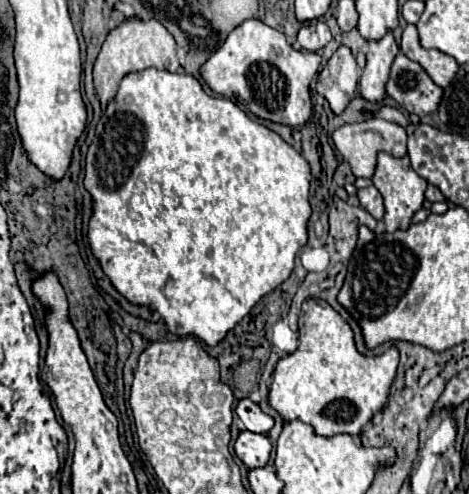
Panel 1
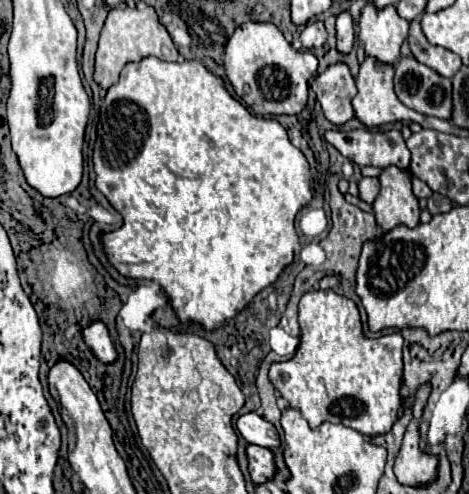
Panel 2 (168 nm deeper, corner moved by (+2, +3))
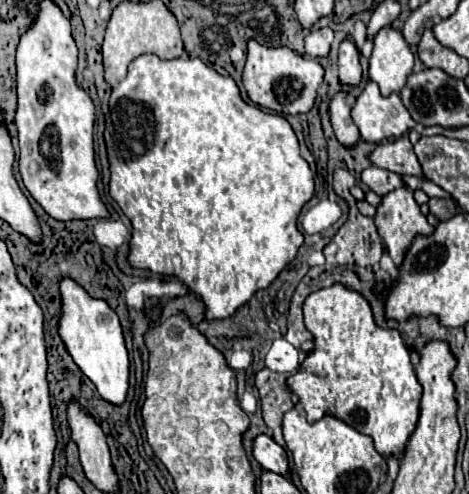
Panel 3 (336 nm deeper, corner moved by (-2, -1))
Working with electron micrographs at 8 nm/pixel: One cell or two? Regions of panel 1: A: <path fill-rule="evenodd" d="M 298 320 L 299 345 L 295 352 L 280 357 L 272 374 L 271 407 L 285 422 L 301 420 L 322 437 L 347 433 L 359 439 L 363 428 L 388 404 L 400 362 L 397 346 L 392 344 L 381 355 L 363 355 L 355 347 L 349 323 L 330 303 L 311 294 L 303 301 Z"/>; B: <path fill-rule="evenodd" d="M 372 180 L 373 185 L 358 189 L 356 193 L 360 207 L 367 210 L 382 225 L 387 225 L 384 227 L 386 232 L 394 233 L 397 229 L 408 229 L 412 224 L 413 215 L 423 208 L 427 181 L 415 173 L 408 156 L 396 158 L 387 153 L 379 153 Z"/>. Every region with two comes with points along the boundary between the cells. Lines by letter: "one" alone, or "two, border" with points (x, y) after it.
A: one
B: two, border (374, 185), (383, 201), (381, 221)

